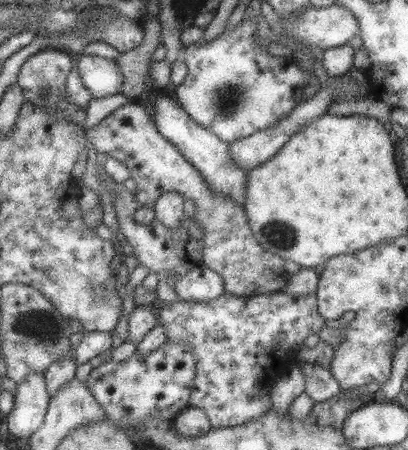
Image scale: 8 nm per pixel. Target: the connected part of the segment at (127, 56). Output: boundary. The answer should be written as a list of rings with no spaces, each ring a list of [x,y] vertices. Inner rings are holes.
[[[151,17],[142,22],[143,41],[135,49],[120,53],[114,60],[123,77],[118,93],[130,99],[129,101],[136,101],[139,93],[145,88],[151,54],[159,44],[162,44],[159,20]]]

